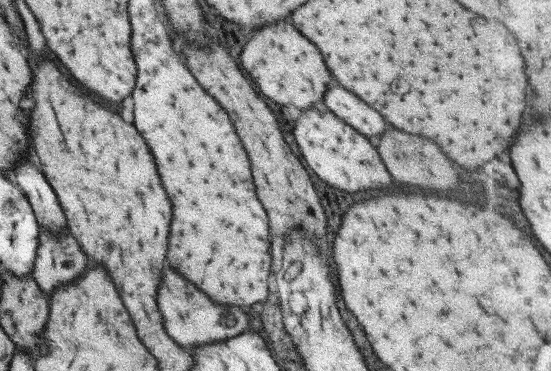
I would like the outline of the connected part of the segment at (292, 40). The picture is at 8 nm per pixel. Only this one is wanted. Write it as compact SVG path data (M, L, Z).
M276 21L258 29L240 53L242 67L258 83L261 93L276 103L292 103L298 109L308 109L314 103L322 103L322 97L332 83L332 75L326 69L320 51L304 35L300 35L290 23Z

